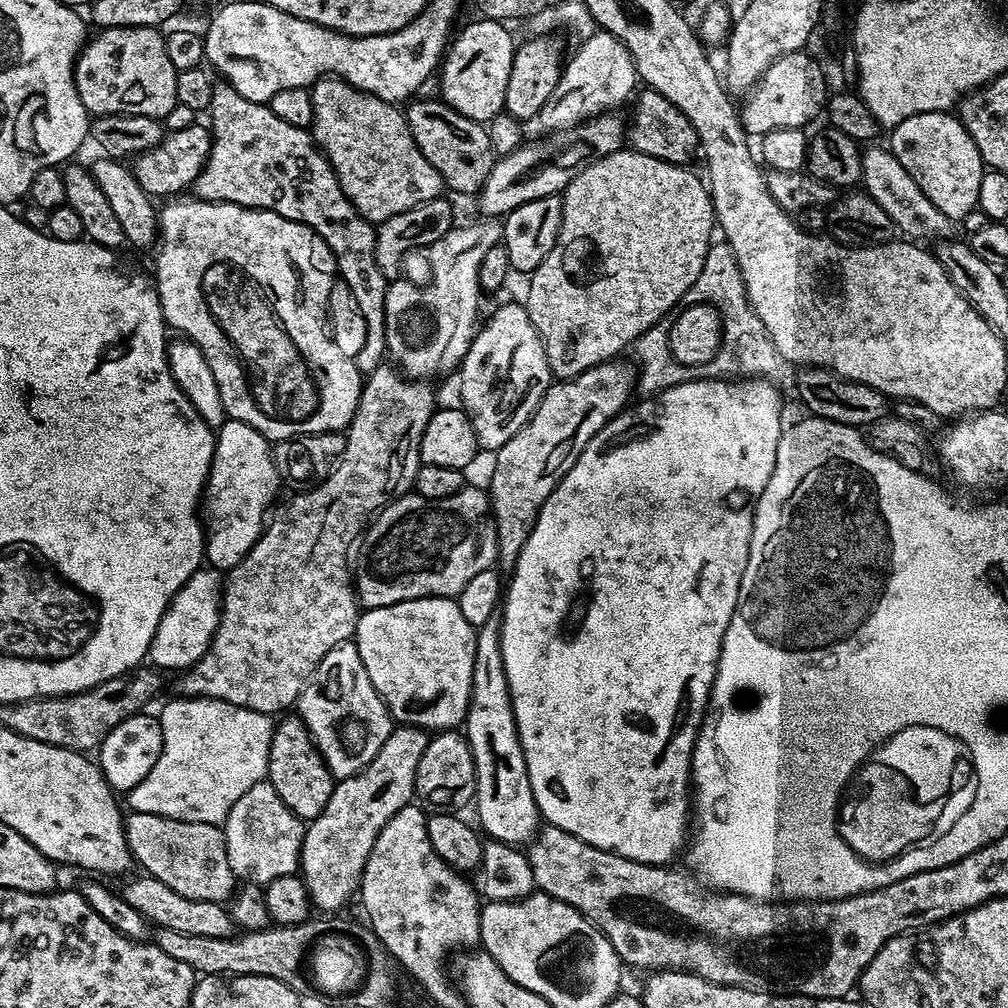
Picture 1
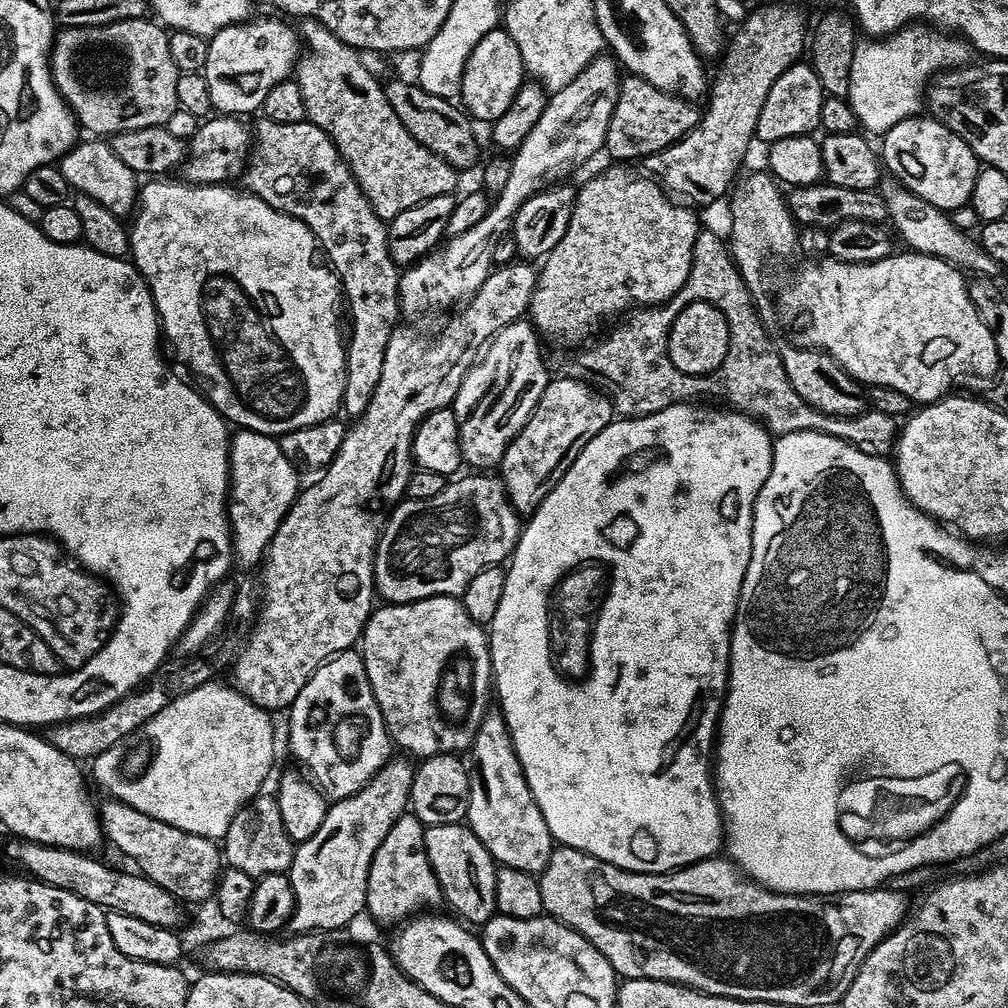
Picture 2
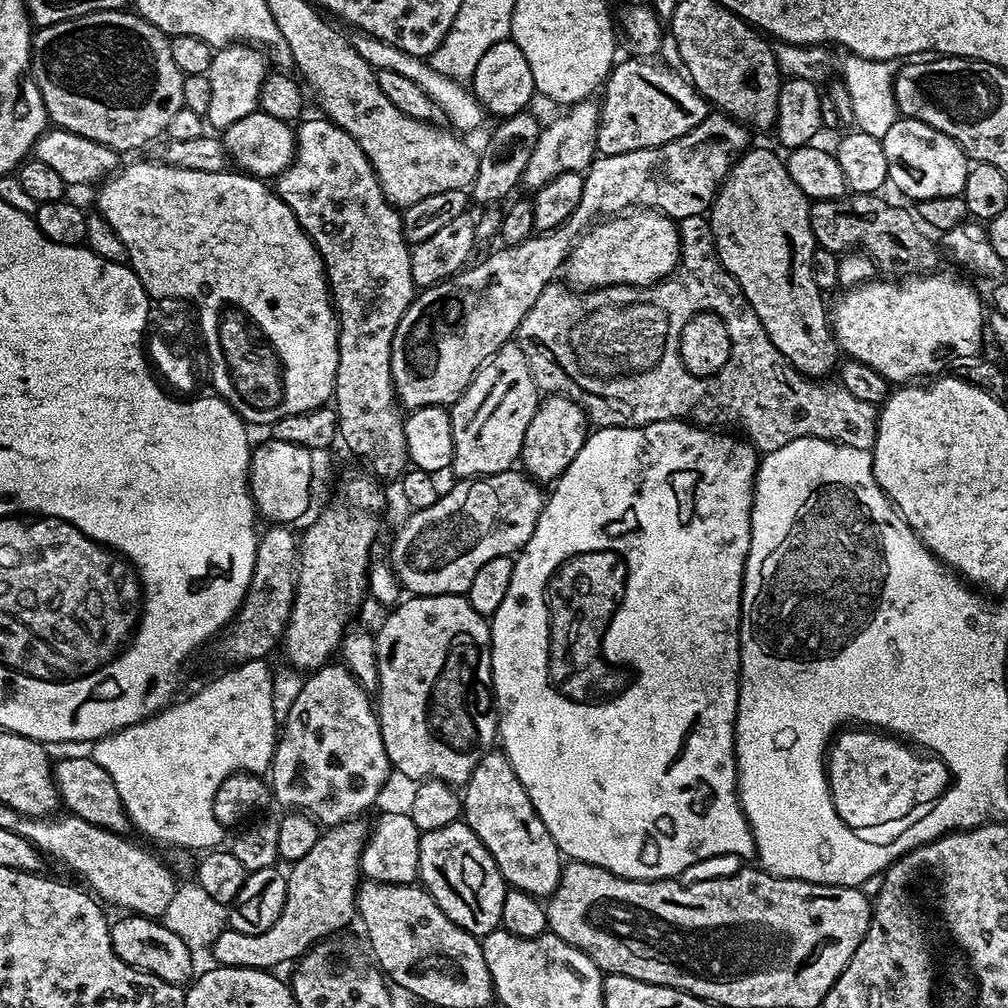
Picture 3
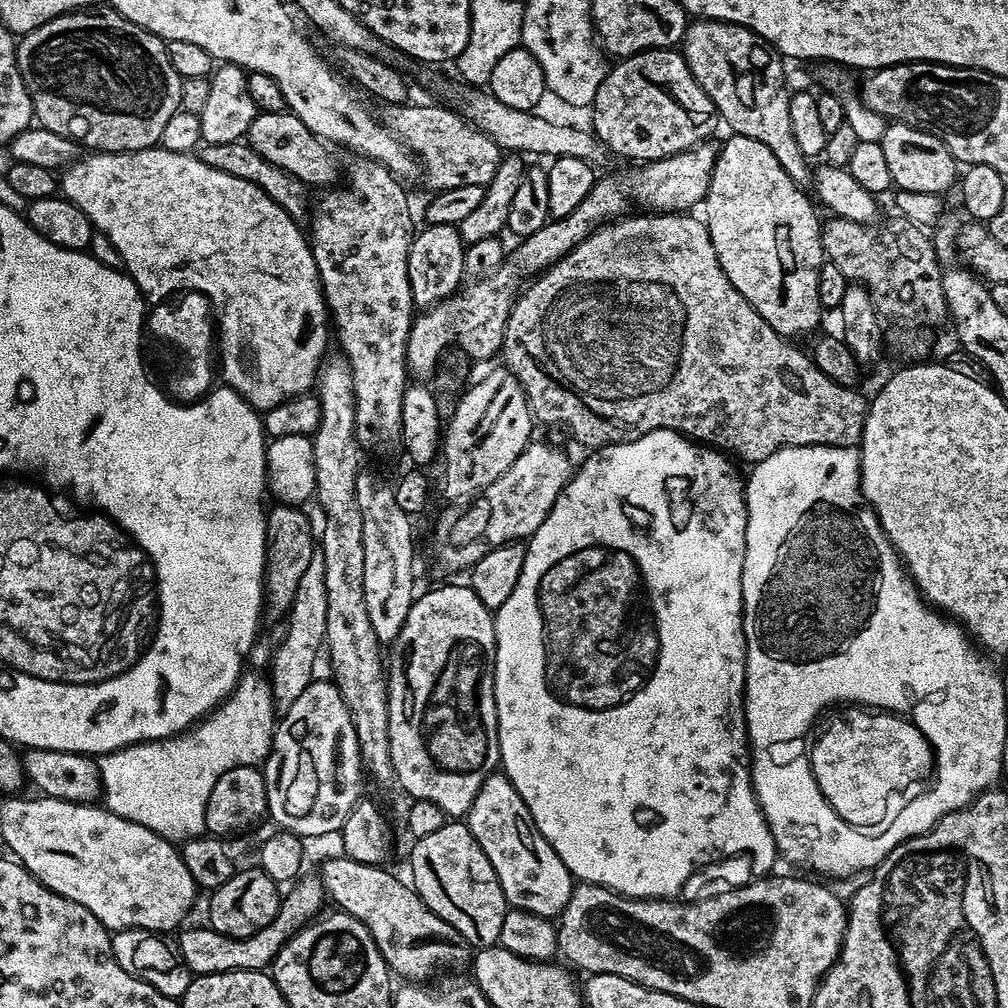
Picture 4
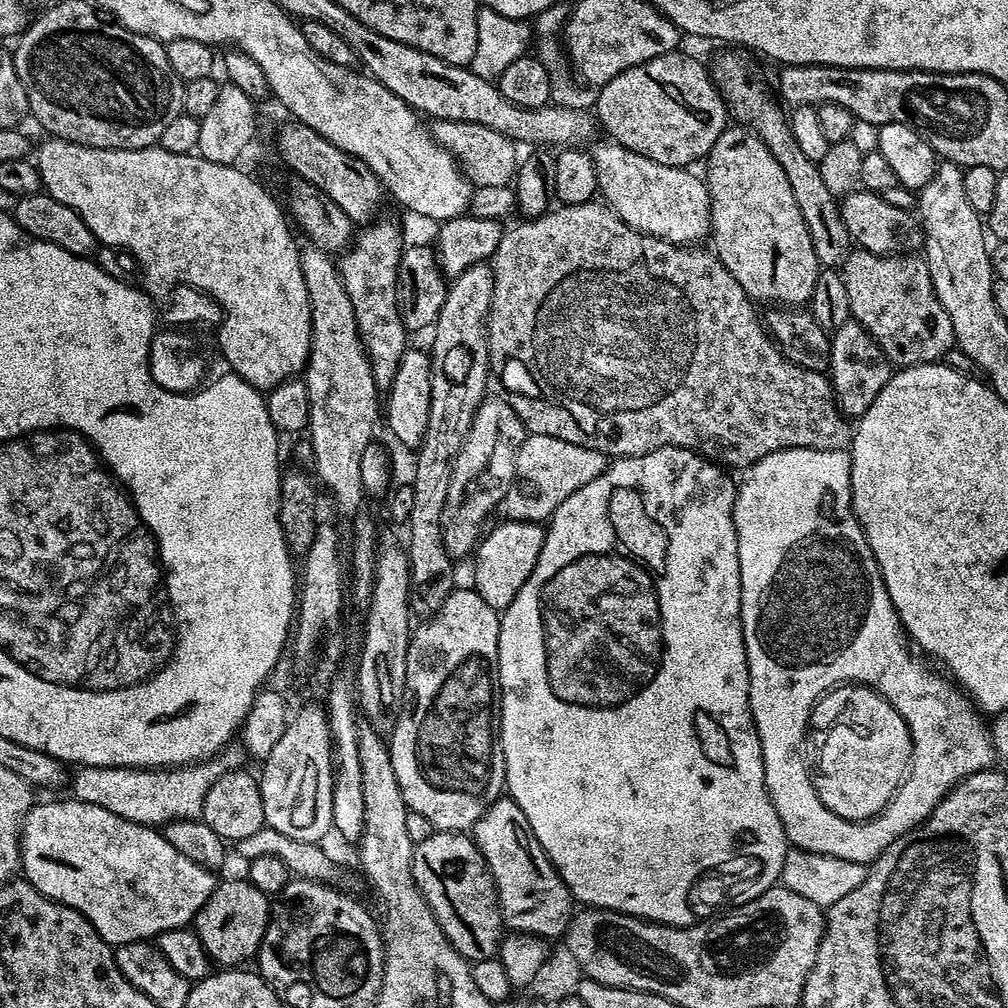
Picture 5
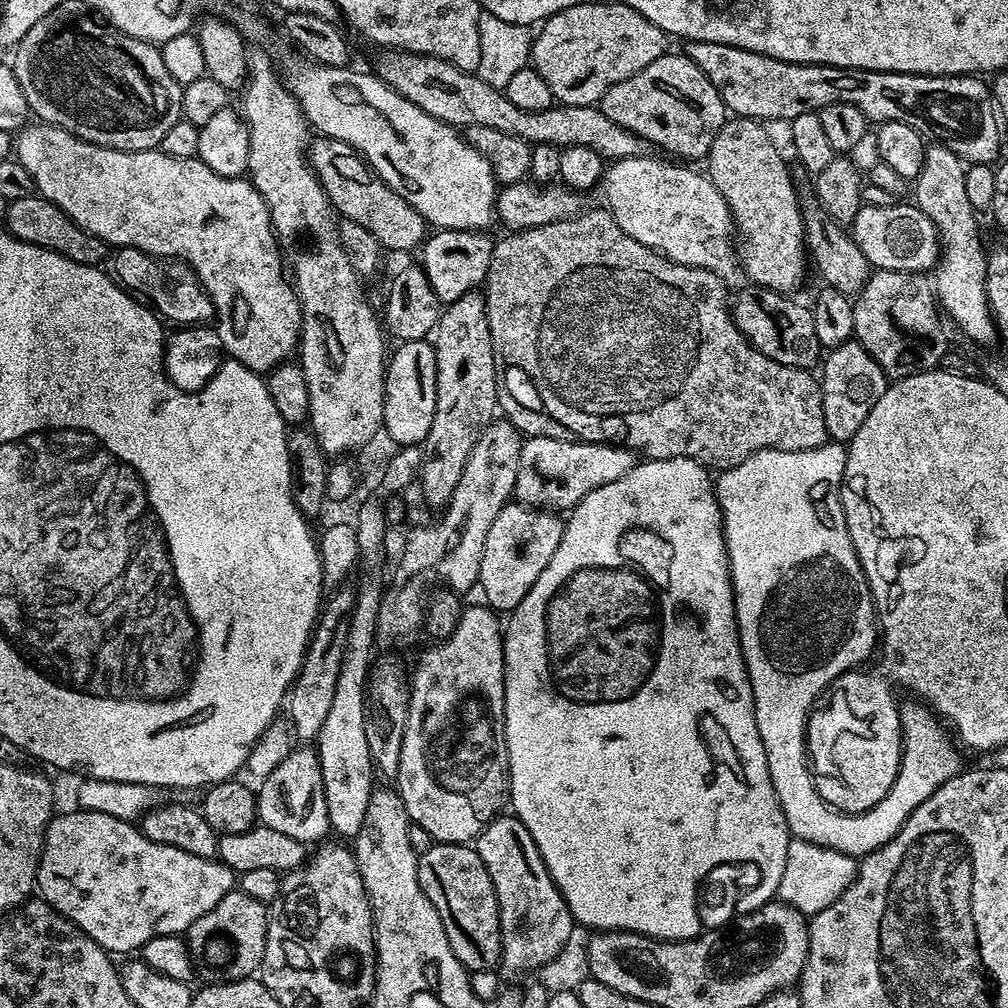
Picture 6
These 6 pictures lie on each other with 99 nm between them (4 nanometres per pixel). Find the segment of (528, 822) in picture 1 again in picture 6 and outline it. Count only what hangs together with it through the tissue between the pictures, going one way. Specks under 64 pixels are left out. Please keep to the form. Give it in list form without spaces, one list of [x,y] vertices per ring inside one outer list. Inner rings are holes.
[[[501,814],[485,826],[484,831],[474,841],[476,853],[482,858],[498,898],[500,911],[500,958],[498,972],[505,981],[516,982],[527,972],[535,973],[544,964],[559,957],[559,952],[568,944],[572,936],[574,921],[568,903],[562,898],[559,888],[552,881],[550,870],[534,842],[530,830],[515,814]]]

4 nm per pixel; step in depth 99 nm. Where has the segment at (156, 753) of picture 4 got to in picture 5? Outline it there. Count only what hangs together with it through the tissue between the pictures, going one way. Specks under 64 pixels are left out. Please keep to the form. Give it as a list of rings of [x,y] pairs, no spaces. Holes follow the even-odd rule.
[[[229,746],[210,760],[202,760],[199,764],[181,764],[178,768],[86,768],[81,767],[72,784],[71,795],[82,802],[90,802],[94,806],[102,806],[102,810],[110,810],[110,814],[118,814],[130,822],[163,826],[171,820],[194,820],[201,815],[206,796],[214,782],[224,772],[239,769],[246,759],[239,747]]]

